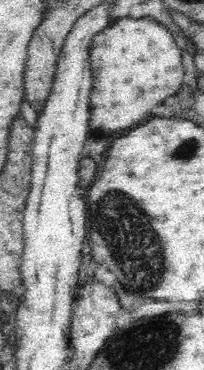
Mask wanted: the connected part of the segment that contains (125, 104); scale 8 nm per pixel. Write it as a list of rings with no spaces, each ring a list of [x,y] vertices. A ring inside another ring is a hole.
[[[149,16],[118,17],[93,37],[89,52],[93,69],[89,125],[94,132],[109,134],[135,127],[154,105],[160,105],[166,97],[178,93],[186,75],[182,51],[178,49],[174,35]]]

